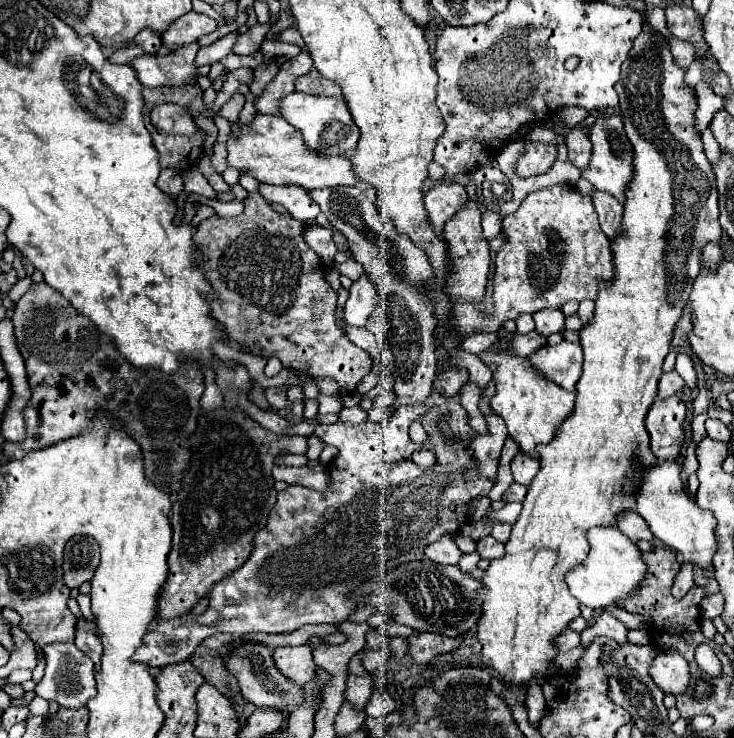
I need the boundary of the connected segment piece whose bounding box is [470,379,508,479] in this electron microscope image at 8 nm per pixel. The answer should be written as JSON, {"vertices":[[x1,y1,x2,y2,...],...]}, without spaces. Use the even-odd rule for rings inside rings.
{"vertices":[[491,379,484,391,484,397,480,401,480,411,484,413,486,421,488,421,488,435,476,435,470,449,474,455,474,463,476,463,476,471,482,477,490,477,496,479,496,471,498,471,498,461,500,461,500,451,506,439,506,425,502,421,500,415,496,415,490,409,490,399,495,395,495,381]]}

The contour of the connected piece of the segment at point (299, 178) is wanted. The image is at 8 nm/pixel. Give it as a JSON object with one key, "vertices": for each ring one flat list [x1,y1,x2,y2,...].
{"vertices":[[256,115,252,123,244,125,240,119,236,119,236,125,240,129,240,137,232,137,232,133,226,139,226,165,238,169,240,173,248,173,260,183,272,183,272,185,302,185,306,189,320,189,320,187,338,187,338,185,358,185,358,179,352,171,352,161,346,155,336,157,322,157,310,149,300,139,300,133,286,123,278,115]]}

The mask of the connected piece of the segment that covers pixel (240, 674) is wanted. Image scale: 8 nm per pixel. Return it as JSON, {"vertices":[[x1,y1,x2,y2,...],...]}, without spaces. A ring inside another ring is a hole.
{"vertices":[[246,643,246,645,240,645,236,647,230,655,228,655,228,661,226,661,226,667,232,671,232,675,238,679,238,685,242,689,242,695,246,701,254,703,254,705,260,705,260,707,266,707,266,709,280,709,280,711,288,711,292,713,302,701,304,701,304,695,302,695,302,687,292,683,290,679,286,679,276,667,274,667,274,661,272,661,272,651,264,645,258,645,258,643]]}

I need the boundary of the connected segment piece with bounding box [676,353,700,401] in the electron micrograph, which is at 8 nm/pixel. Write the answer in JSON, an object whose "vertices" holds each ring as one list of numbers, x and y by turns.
{"vertices":[[680,353,678,357,676,357,676,371,678,371,678,375,684,379,684,383,686,383,686,387,690,389,690,399,694,401,696,397,698,397,698,377,696,377,696,369,694,369,694,363,692,363,692,359,688,357,688,355,684,355,684,353]]}

